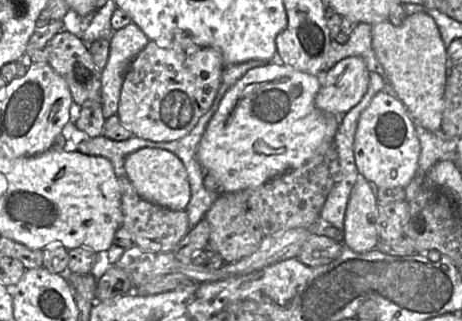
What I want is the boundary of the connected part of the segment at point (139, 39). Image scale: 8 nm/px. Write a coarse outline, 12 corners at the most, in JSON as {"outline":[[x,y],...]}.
{"outline":[[132,22],[111,34],[102,70],[105,119],[117,114],[125,75],[149,41]]}

